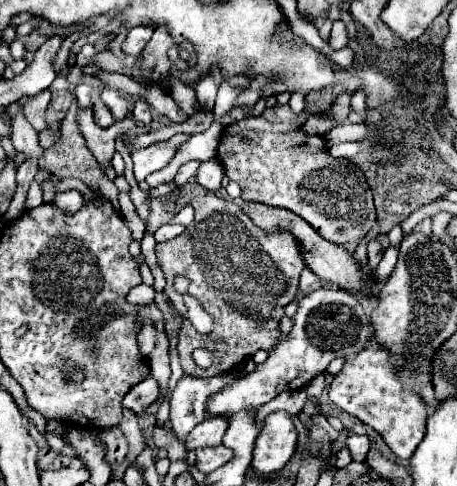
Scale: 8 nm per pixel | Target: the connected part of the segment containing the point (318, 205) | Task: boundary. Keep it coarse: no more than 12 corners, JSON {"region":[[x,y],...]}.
{"region":[[289,105],[217,148],[243,200],[291,210],[333,244],[377,222],[365,174]]}

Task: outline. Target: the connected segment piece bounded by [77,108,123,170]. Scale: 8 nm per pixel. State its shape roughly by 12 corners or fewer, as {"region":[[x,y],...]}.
{"region":[[79,108],[77,124],[101,168],[115,154],[121,122],[99,128],[91,108]]}

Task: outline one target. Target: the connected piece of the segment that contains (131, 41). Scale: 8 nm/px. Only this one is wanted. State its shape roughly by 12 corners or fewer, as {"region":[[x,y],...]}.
{"region":[[151,26],[131,28],[121,50],[137,58],[153,34]]}

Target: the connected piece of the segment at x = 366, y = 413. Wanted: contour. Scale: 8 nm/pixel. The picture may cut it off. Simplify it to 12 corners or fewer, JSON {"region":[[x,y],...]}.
{"region":[[371,346],[329,386],[339,410],[409,460],[427,406]]}

